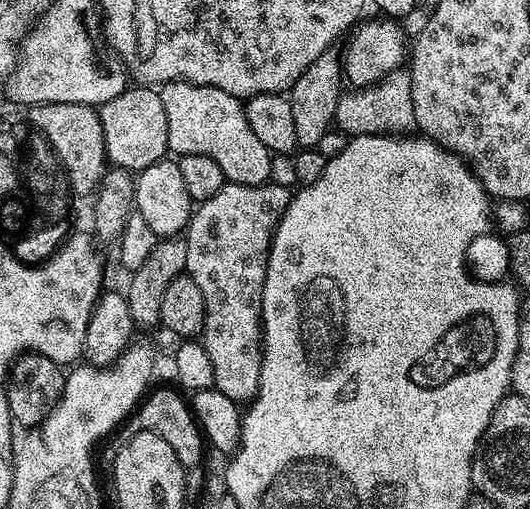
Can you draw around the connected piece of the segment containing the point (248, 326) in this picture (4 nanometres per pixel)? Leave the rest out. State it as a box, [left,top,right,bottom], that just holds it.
[184,182,292,404]

